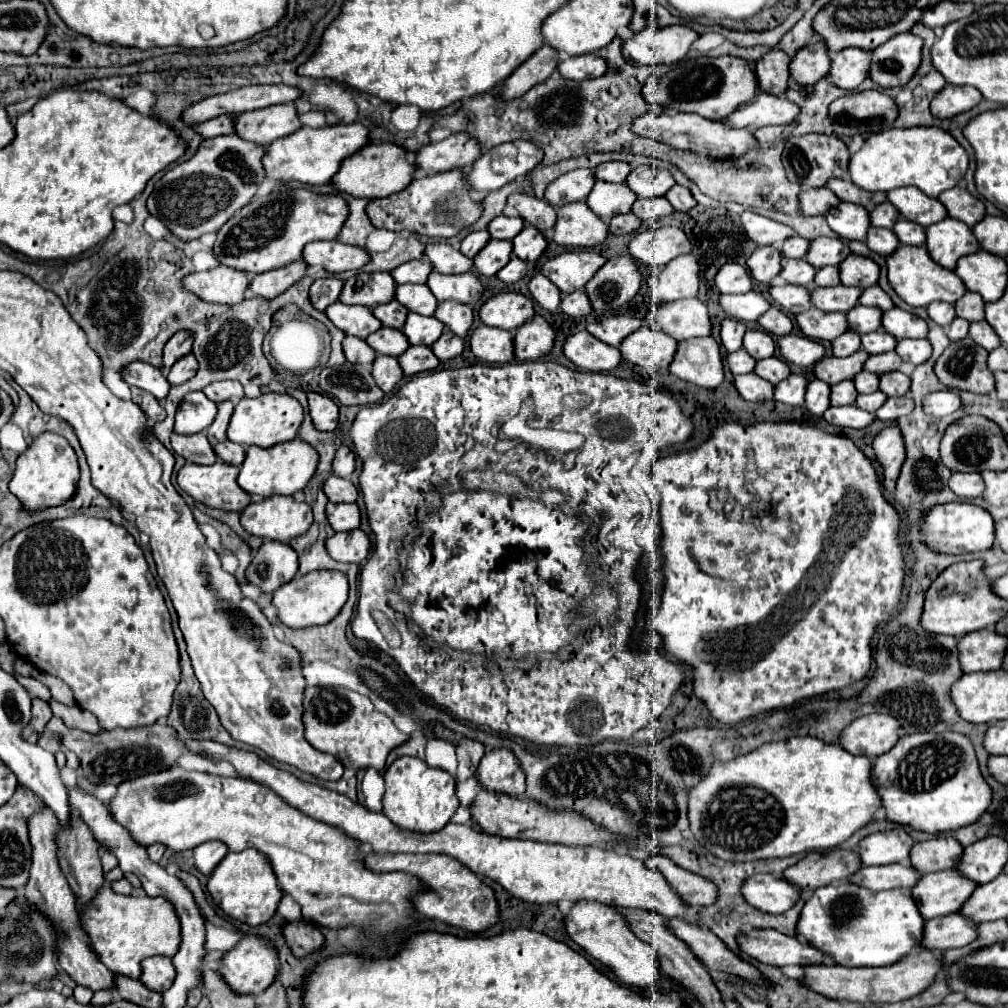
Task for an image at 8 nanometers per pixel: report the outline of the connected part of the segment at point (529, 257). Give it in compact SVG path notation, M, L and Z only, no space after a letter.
M524 227L512 241L512 251L524 261L538 261L548 241L536 227Z

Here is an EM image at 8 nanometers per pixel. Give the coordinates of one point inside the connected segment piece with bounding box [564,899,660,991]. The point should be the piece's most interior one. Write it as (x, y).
(603, 932)

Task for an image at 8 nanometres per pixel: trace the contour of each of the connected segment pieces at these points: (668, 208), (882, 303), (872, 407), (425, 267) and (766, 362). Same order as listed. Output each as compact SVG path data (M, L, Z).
M654 197L654 199L638 199L632 207L632 213L640 217L642 221L656 221L664 215L672 215L674 207L668 203L666 197Z
M872 285L872 287L864 289L864 293L860 297L860 303L862 305L870 305L870 307L878 307L882 311L888 311L888 309L894 307L890 295L882 287L878 287L878 285Z
M876 391L876 393L870 393L870 395L858 395L856 399L856 405L864 411L870 411L874 413L876 409L880 409L884 405L884 401L888 399L888 395L884 395L882 391Z
M414 259L408 261L400 267L396 267L392 271L392 277L396 279L396 283L426 283L428 275L432 273L432 263L424 261L424 259Z
M770 357L770 359L762 359L762 361L758 361L758 365L756 365L756 369L754 369L760 377L764 377L764 379L768 379L770 383L780 383L782 379L786 379L788 375L790 375L790 367L788 367L788 363L784 363L782 359L778 359L778 357Z

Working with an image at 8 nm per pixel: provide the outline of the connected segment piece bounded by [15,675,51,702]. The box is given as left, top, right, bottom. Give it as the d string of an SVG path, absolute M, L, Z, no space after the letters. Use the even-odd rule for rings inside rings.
M15 675L16 680L26 688L32 697L38 697L46 702L51 699L49 689L39 680L33 679L30 676Z

